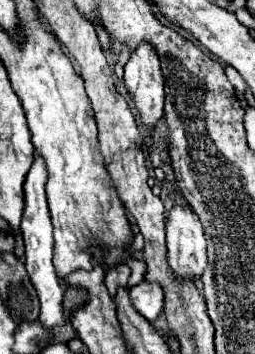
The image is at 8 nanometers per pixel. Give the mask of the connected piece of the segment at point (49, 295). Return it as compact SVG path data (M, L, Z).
M35 151L33 153L33 165L27 173L25 179L25 213L23 213L23 221L21 221L21 233L23 233L23 241L25 241L25 267L29 273L29 279L33 283L33 287L37 289L39 301L41 301L41 315L39 321L45 327L55 327L55 325L63 325L63 285L59 283L51 257L53 257L53 225L51 225L51 215L49 215L49 207L47 207L47 197L45 197L45 181L47 181L47 167L43 157Z

